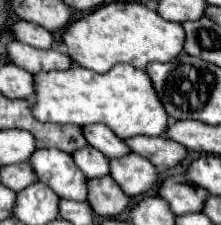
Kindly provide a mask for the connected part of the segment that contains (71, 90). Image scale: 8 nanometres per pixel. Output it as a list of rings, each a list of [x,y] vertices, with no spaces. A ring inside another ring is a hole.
[[[118,63],[112,67],[112,71],[98,75],[94,71],[88,71],[84,67],[70,67],[68,71],[48,71],[48,73],[36,73],[34,75],[34,97],[32,97],[32,115],[40,123],[72,123],[72,125],[92,125],[92,123],[102,123],[108,125],[120,139],[136,137],[136,135],[164,135],[168,127],[168,115],[164,113],[164,107],[160,99],[156,97],[156,91],[152,87],[152,81],[142,69],[136,69],[132,65]]]

